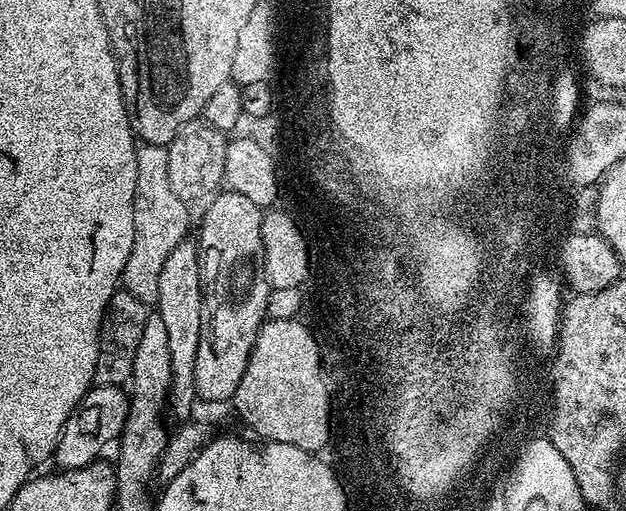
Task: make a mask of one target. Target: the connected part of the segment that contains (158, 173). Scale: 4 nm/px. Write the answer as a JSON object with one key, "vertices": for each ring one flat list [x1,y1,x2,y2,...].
{"vertices":[[137,146,136,164,138,165,138,177,136,178,136,200,134,201,134,229,137,233,134,249,130,249,130,261,126,261,122,287,146,305,152,305,156,302,158,273,168,253,173,251,185,238,184,218,187,217,190,207,176,196,174,189,170,189,167,147]]}

